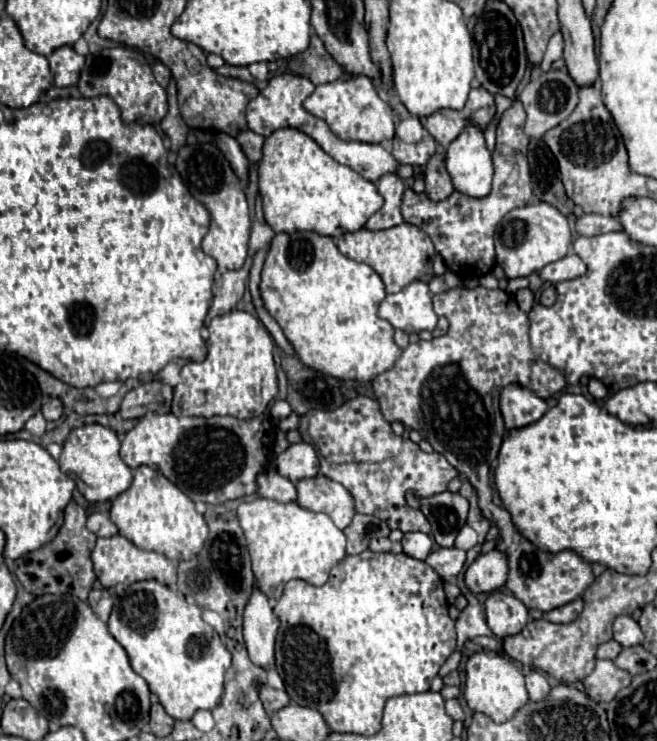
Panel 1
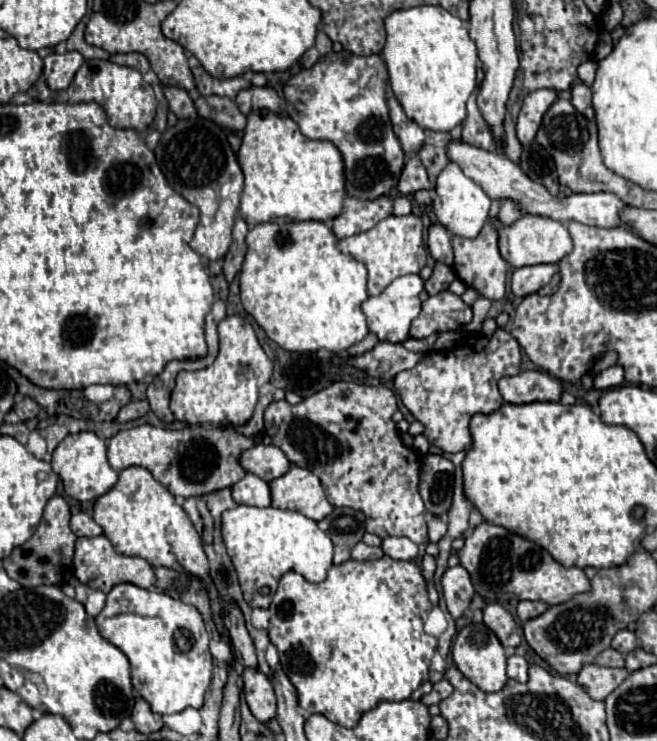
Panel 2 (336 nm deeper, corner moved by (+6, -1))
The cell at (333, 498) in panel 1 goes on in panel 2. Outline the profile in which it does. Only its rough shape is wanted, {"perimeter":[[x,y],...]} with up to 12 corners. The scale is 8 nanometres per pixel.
{"perimeter":[[290,465],[270,481],[272,507],[314,521],[334,509],[310,469]]}

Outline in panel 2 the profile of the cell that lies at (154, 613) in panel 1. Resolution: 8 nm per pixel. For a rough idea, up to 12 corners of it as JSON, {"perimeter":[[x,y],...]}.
{"perimeter":[[120,583],[96,617],[132,685],[168,715],[202,707],[196,607]]}

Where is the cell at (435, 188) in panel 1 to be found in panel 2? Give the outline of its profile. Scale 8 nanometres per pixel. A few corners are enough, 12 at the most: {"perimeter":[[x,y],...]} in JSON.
{"perimeter":[[440,223],[428,229],[434,261],[452,267],[452,237]]}

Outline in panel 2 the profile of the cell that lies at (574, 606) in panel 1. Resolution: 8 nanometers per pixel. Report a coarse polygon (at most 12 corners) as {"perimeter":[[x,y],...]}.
{"perimeter":[[520,601],[518,617],[522,621],[542,615],[544,601]]}

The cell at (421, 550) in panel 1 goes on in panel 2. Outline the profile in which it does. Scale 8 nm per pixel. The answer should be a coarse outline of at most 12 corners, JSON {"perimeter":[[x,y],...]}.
{"perimeter":[[406,537],[382,539],[382,551],[392,559],[412,561],[418,545]]}

